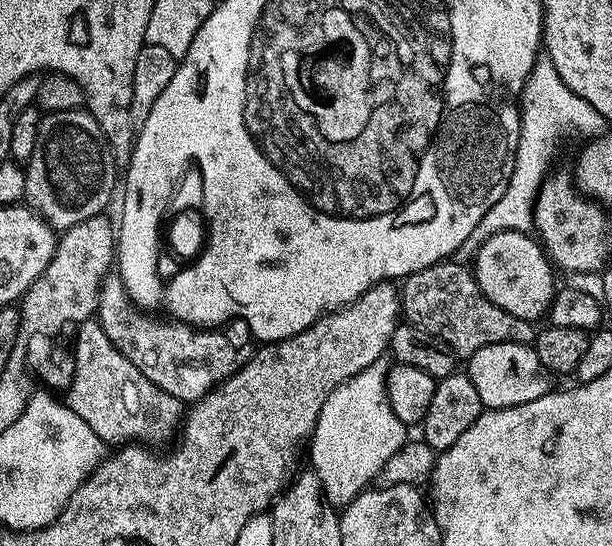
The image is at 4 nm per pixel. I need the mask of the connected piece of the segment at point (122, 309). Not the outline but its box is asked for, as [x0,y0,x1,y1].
[96,273,256,404]

